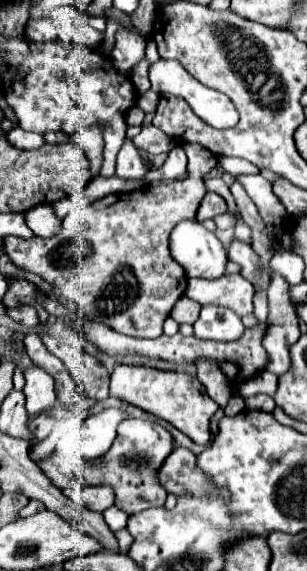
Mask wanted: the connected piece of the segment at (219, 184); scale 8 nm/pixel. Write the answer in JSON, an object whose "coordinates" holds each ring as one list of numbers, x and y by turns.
{"coordinates":[[207,178,207,190,217,192,219,196,223,196,223,198,227,200,229,210,237,214,237,206,235,206,235,202,233,202,233,196,231,196,231,192,229,192,229,186,227,186,221,178]]}

